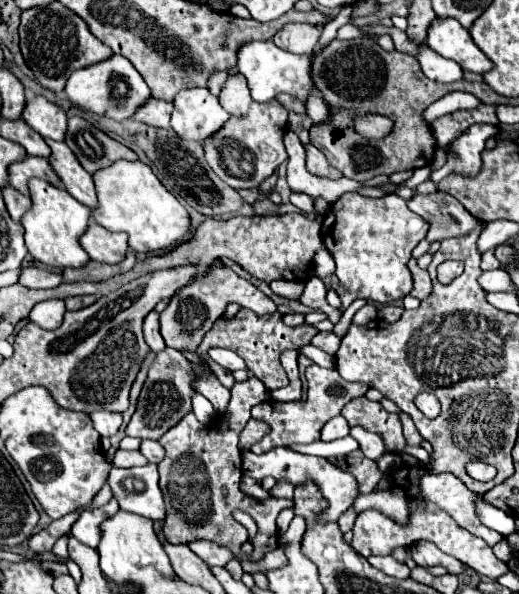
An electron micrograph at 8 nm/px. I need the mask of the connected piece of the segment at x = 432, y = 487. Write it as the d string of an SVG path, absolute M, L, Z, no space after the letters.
M444 472L438 476L426 474L420 482L422 486L422 500L434 502L436 506L444 508L462 528L470 530L474 536L480 536L490 546L502 540L502 534L484 526L476 514L476 500L480 494L470 492L456 476Z

